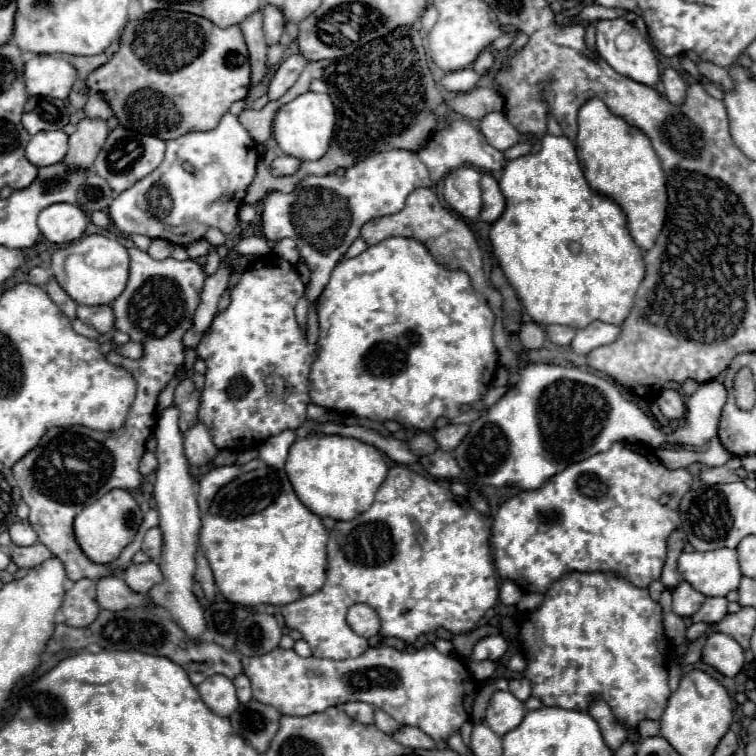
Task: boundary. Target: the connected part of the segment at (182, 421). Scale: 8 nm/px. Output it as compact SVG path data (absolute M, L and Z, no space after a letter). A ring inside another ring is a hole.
M183 377L175 387L175 405L181 411L179 417L179 429L187 431L191 423L197 421L197 407L199 407L199 395L201 391L195 389L195 383L191 377Z

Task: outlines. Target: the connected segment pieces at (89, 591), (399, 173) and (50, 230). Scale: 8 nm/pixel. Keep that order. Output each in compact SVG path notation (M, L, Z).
M81 579L75 581L73 587L65 593L63 607L65 623L71 627L87 627L99 613L99 605L95 599L95 581Z
M403 149L381 151L345 169L343 175L309 175L291 193L269 193L263 203L263 233L271 241L285 237L297 241L301 257L311 271L307 299L315 301L329 283L333 267L359 237L361 225L369 219L401 211L407 195L417 187L431 187L429 171L417 159L417 153Z
M71 203L49 205L45 207L45 211L41 211L37 219L37 225L43 237L57 245L81 239L87 223L89 223L89 217L77 205L71 205Z

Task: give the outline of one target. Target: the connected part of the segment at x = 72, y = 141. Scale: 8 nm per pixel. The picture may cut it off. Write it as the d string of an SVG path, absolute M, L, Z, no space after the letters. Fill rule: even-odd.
M81 119L75 125L75 133L69 135L69 151L65 155L65 163L77 169L89 169L93 165L93 159L101 151L107 135L109 127L103 119Z

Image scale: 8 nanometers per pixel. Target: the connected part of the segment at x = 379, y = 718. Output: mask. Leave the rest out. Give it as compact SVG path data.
M377 709L375 711L375 725L381 729L381 731L385 731L385 733L393 733L393 731L397 731L397 729L401 729L403 725L401 723L397 723L393 717L389 717L385 711L381 711L381 709Z

